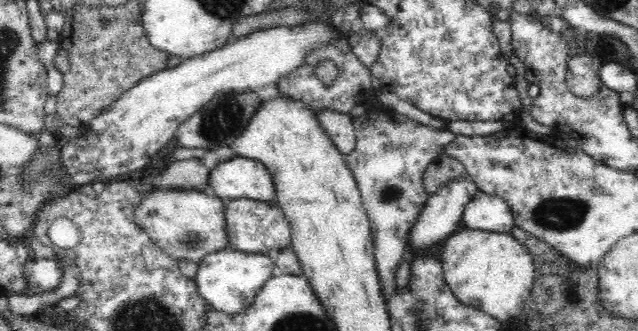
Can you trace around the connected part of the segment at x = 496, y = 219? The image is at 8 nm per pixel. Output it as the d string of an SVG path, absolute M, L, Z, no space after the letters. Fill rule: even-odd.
M480 191L464 208L460 226L510 234L515 226L515 217L506 200Z

